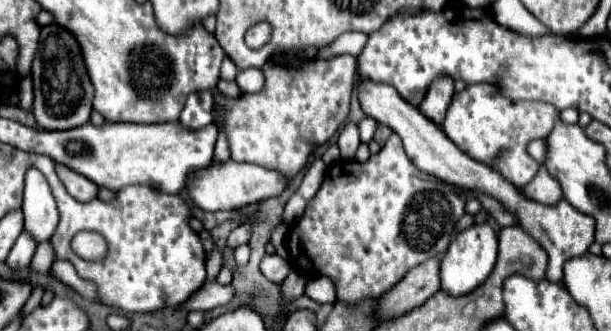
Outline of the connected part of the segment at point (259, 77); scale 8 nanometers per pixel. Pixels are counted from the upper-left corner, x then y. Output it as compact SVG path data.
M244 69L236 75L236 83L242 87L244 93L258 93L264 87L264 75L262 69Z

